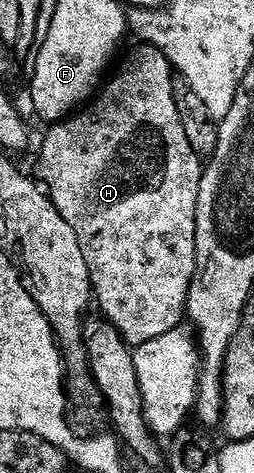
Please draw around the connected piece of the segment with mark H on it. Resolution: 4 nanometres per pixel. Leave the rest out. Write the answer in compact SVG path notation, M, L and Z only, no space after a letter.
M144 44L138 45L138 50L133 50L125 58L125 63L118 68L117 71L112 71L111 77L100 87L99 93L86 105L84 108L78 109L76 113L65 119L64 122L58 122L50 125L49 130L45 134L45 139L41 142L41 178L44 189L47 191L51 201L55 204L55 208L59 208L59 216L63 216L63 220L67 220L67 224L71 224L75 236L79 240L79 244L83 248L83 260L87 260L87 268L89 269L89 279L93 285L93 296L96 305L101 305L100 313L103 315L105 321L110 322L120 334L125 337L126 342L130 347L136 348L147 344L147 340L159 340L159 336L164 336L165 333L178 329L186 321L187 315L185 312L185 305L189 299L189 289L193 283L195 276L195 268L197 267L197 249L195 248L195 232L197 231L197 201L199 200L199 184L201 183L201 172L203 169L203 159L199 157L191 148L191 143L187 140L187 132L183 132L183 120L179 120L179 108L175 108L175 92L173 91L173 79L175 71L172 64L167 60L167 56L161 50L156 50L153 46Z

